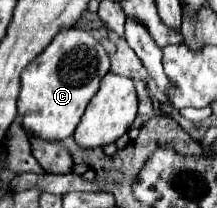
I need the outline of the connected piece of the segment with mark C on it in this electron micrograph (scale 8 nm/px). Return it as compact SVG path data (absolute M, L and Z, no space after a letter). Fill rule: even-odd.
M65 28L61 30L53 42L43 50L41 56L37 56L21 74L21 94L19 94L19 118L21 126L29 136L37 136L43 140L65 140L73 136L89 100L99 90L101 78L109 72L109 58L101 44L85 30L79 28Z

